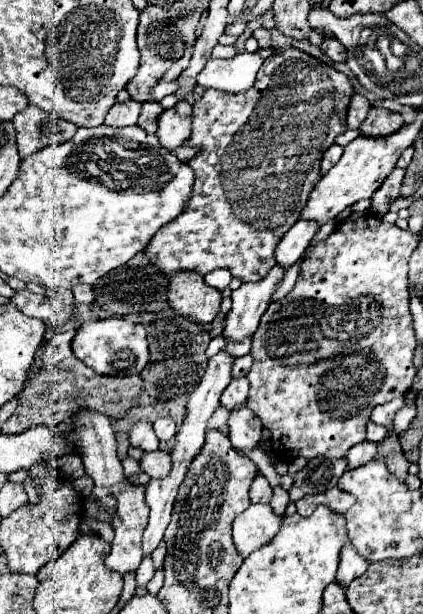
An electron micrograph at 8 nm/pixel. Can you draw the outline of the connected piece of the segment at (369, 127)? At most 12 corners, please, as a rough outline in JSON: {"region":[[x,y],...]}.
{"region":[[372,107],[360,133],[380,137],[398,131],[400,113]]}

